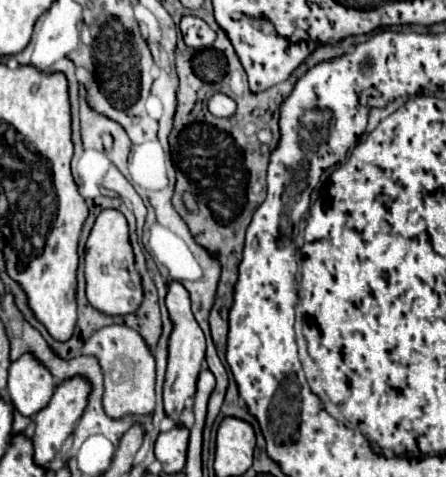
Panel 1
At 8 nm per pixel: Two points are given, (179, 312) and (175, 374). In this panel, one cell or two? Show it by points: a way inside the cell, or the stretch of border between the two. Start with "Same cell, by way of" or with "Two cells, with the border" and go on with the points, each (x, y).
Same cell, by way of (186, 343)

